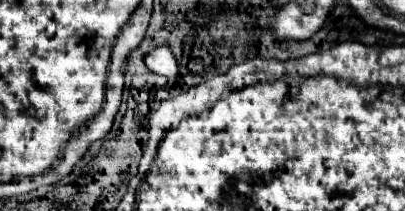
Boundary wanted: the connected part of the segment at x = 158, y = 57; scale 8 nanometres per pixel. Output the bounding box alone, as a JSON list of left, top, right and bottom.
[145,47,177,81]

